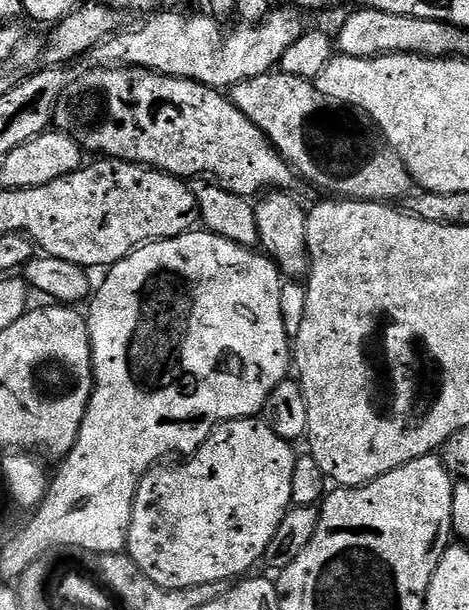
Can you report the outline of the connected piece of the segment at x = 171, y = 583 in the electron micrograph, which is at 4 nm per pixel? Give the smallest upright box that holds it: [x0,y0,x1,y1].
[125,417,297,589]

